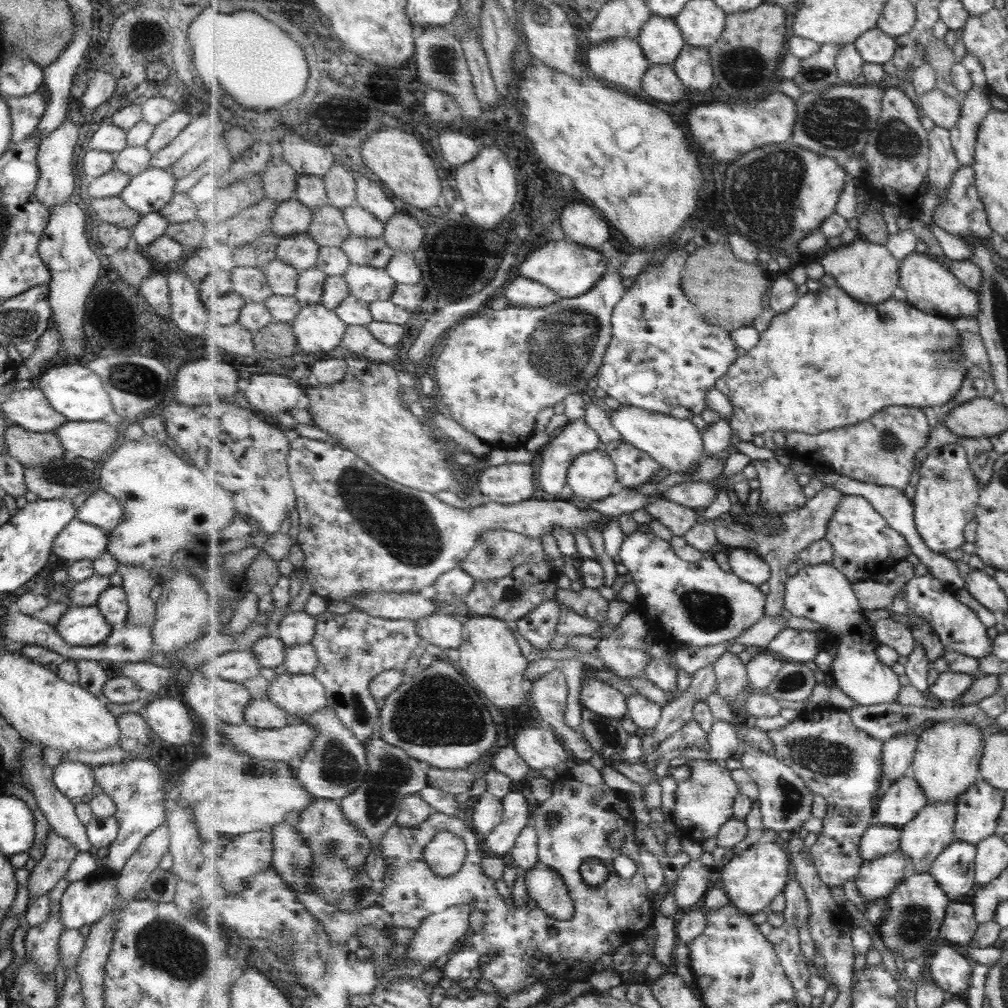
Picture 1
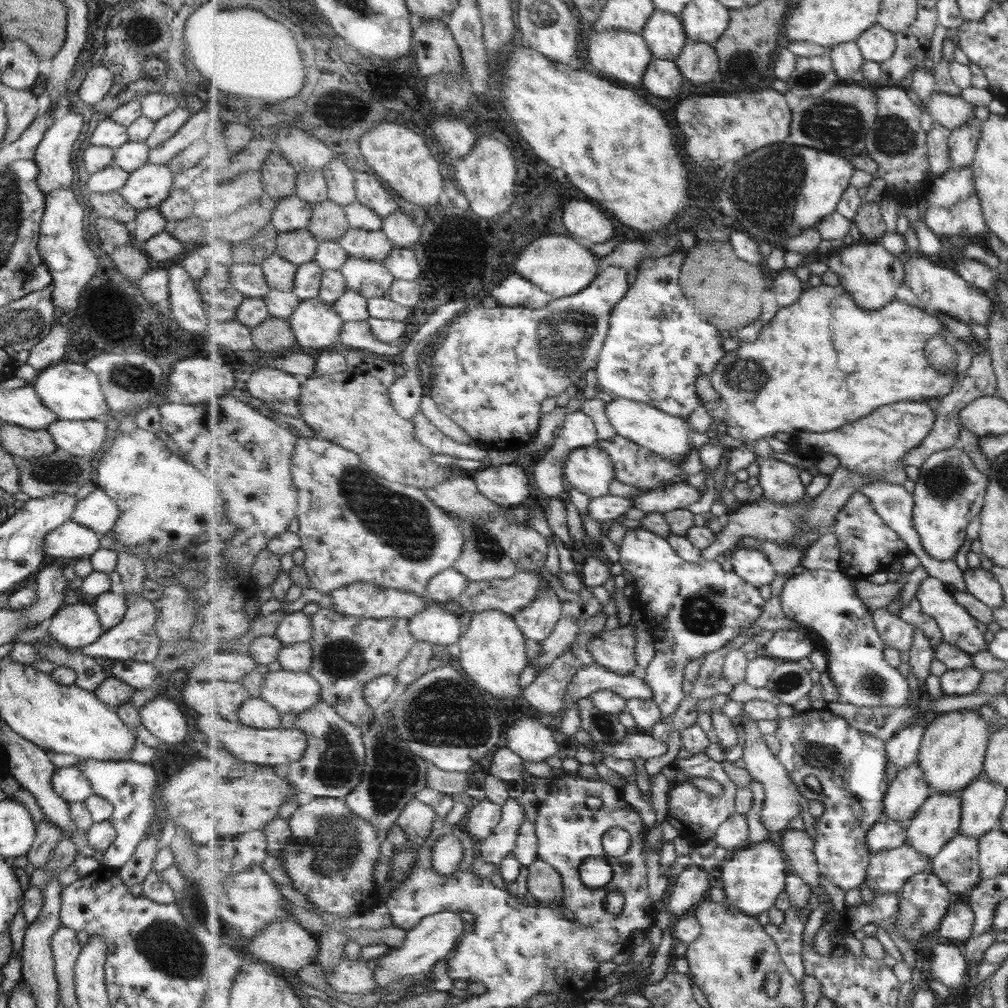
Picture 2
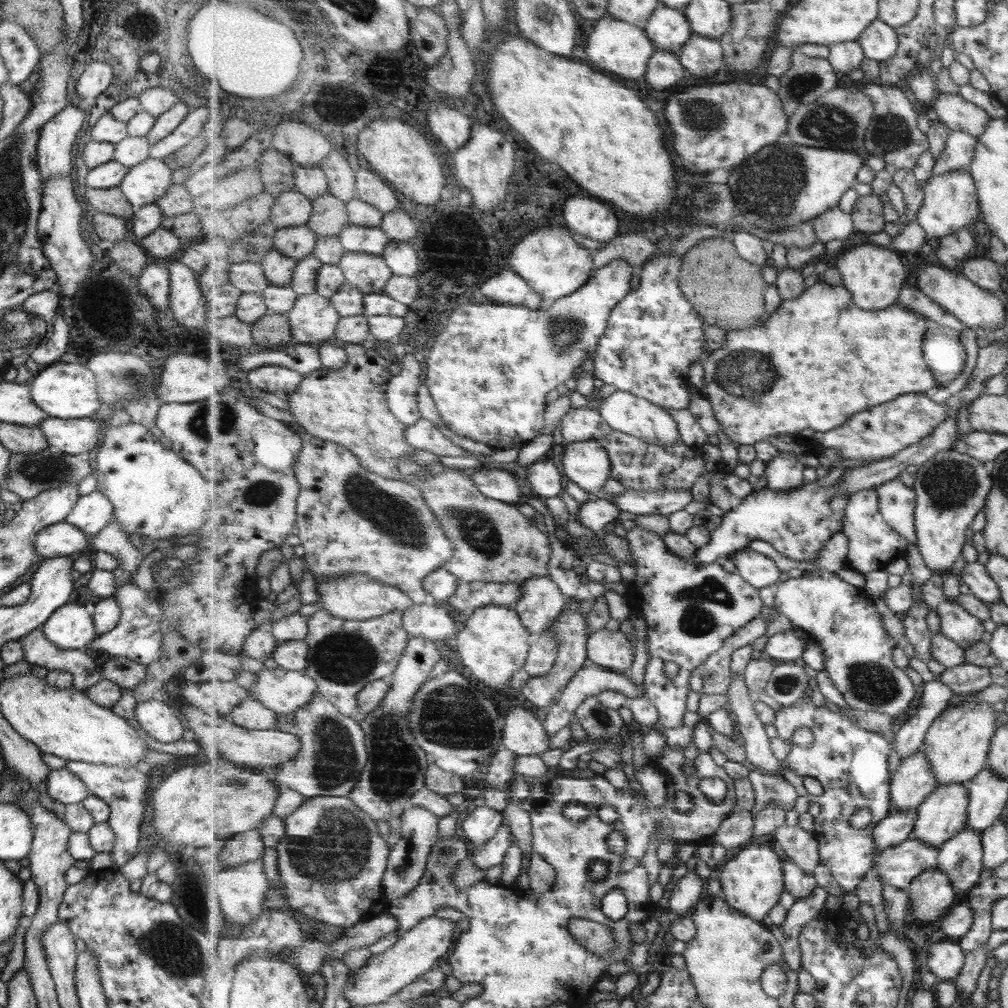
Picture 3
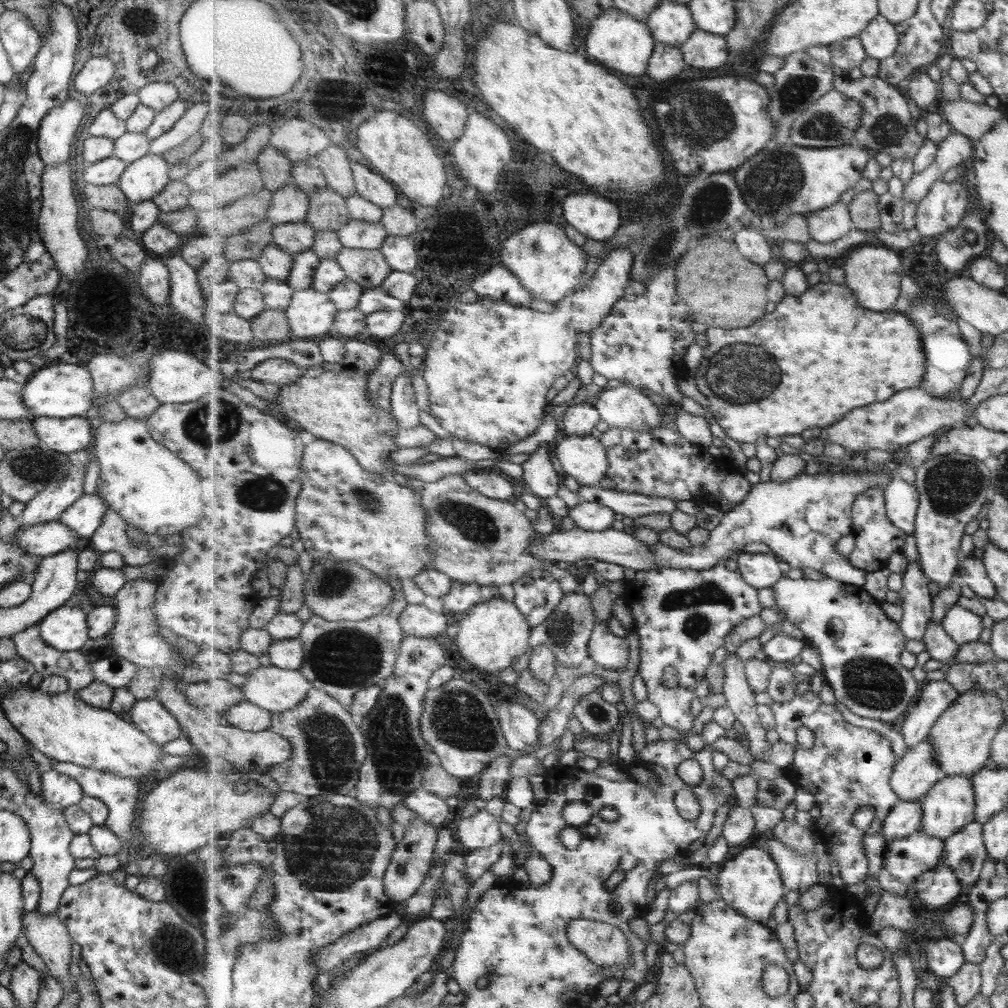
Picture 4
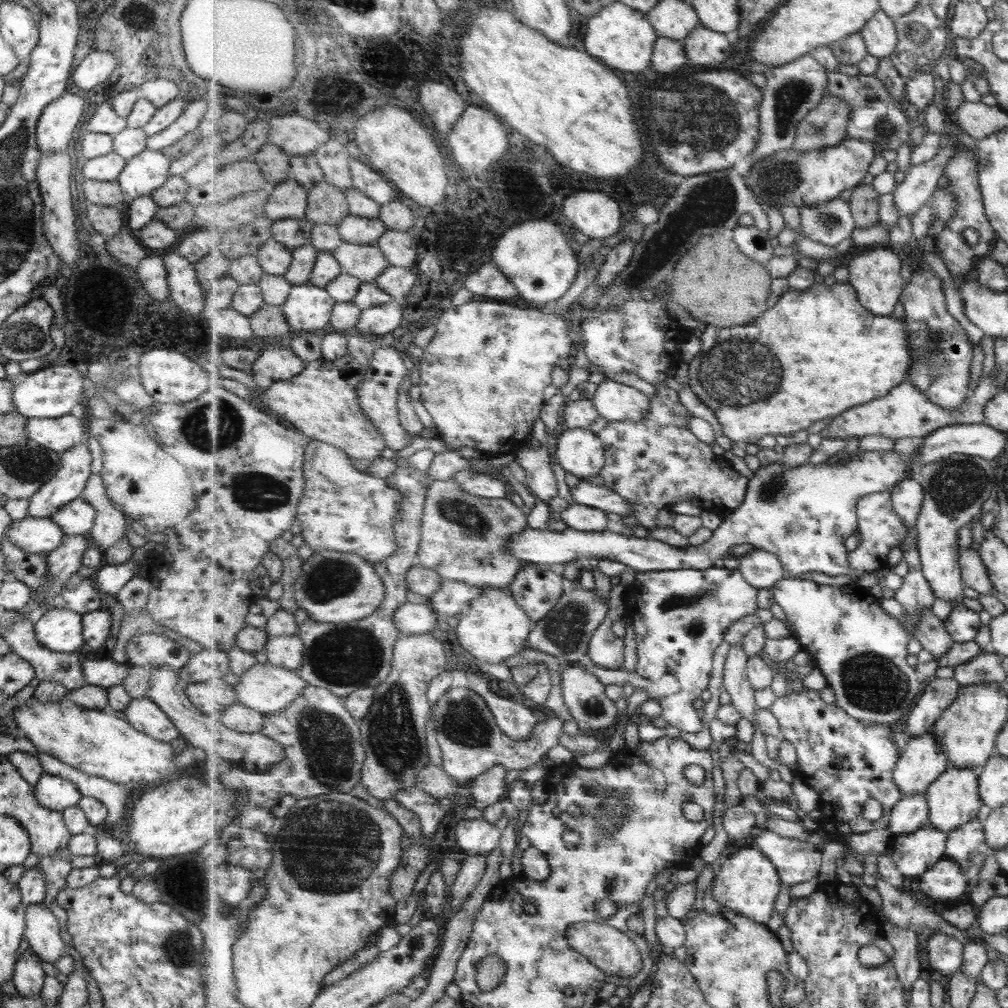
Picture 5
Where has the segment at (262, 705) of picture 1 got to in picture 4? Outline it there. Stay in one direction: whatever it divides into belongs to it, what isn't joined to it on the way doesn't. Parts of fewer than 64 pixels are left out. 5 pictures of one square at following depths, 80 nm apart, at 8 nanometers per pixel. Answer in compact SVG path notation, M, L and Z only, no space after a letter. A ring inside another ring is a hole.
M249 701L234 704L224 713L233 726L253 732L269 729L272 725L272 714L273 712Z

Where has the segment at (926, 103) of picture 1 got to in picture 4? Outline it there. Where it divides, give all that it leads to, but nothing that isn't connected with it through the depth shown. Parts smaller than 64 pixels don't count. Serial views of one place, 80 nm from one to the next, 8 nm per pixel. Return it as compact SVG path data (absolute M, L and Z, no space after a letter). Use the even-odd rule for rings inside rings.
M941 100L945 120L953 130L969 136L971 139L983 138L983 135L993 131L993 127L1004 119L999 107L991 107L986 103L959 100Z

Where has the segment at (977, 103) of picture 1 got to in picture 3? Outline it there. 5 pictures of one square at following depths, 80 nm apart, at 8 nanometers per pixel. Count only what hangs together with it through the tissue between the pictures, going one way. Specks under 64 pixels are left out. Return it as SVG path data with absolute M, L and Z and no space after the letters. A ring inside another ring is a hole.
M953 131L947 139L946 149L935 161L931 176L951 171L969 170L976 155L978 137L968 133Z

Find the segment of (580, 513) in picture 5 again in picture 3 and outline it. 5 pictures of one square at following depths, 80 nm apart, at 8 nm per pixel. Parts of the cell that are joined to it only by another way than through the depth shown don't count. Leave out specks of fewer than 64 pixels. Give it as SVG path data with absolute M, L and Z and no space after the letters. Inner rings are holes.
M595 499L581 506L581 524L595 533L604 533L617 523L621 509L607 499Z

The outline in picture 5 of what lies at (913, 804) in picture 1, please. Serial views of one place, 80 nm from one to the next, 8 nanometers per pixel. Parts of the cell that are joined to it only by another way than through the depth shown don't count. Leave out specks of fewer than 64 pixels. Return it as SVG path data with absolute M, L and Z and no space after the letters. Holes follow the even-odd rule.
M927 733L917 738L910 737L896 766L894 779L903 796L923 795L949 768L951 762L941 750L939 740L933 733Z

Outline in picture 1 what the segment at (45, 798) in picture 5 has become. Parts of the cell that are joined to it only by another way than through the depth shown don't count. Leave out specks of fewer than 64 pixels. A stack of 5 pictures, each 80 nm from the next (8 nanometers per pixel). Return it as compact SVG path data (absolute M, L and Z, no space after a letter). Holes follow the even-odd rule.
M62 761L53 769L52 783L70 801L78 801L93 790L92 769L83 763Z

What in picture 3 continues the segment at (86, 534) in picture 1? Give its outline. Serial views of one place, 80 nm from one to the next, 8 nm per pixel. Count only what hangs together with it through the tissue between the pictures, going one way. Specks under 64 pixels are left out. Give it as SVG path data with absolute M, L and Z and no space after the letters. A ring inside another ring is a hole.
M63 522L35 532L33 550L38 557L71 556L77 552L91 553L91 538L79 529Z

